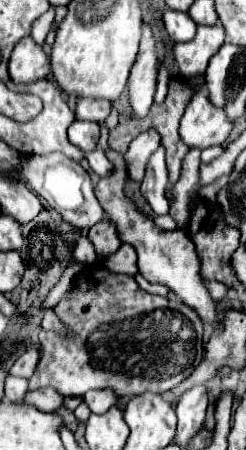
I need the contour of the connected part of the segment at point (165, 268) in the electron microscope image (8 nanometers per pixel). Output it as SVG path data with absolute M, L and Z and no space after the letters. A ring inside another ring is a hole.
M115 155L113 173L99 179L99 183L95 187L95 195L101 201L107 217L117 225L121 241L129 243L137 249L141 275L151 283L163 283L165 287L169 287L179 297L179 301L189 305L203 319L203 323L209 323L211 327L217 329L219 321L221 321L217 315L217 303L213 301L213 297L209 295L209 291L205 287L205 279L201 277L201 259L199 259L197 249L193 247L193 241L189 239L187 231L185 229L175 229L175 231L157 229L153 225L153 221L143 217L135 209L135 205L125 197L125 193L123 193L125 181L127 181L125 159L121 155Z

